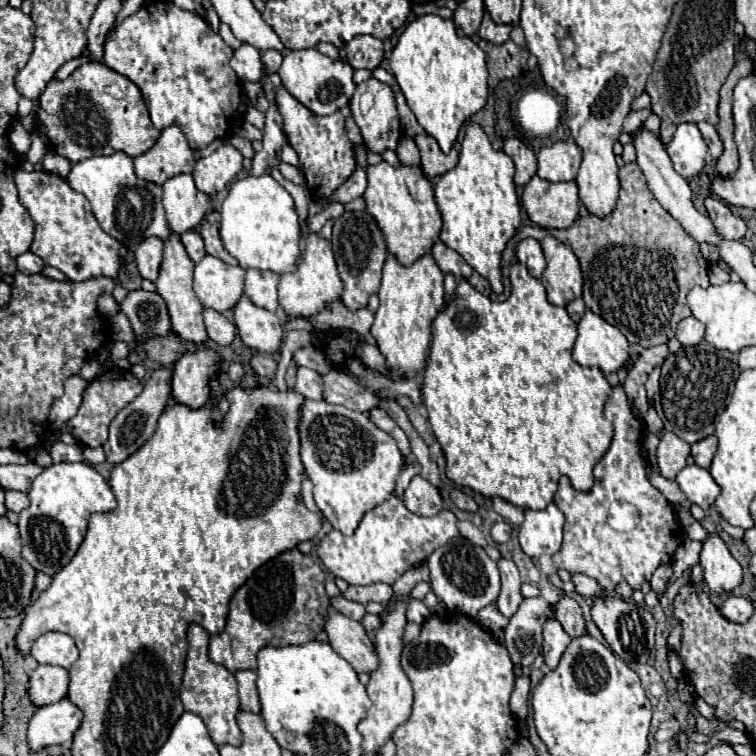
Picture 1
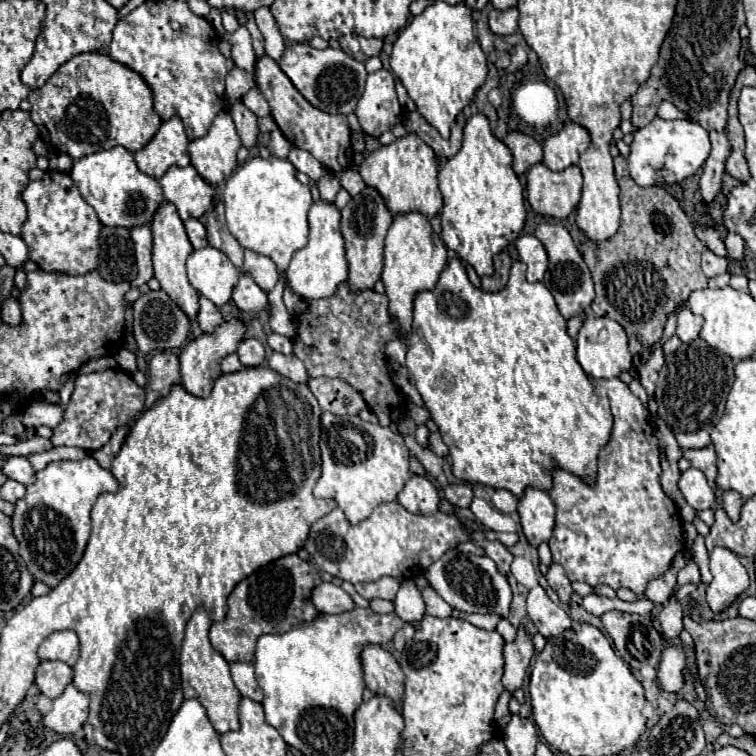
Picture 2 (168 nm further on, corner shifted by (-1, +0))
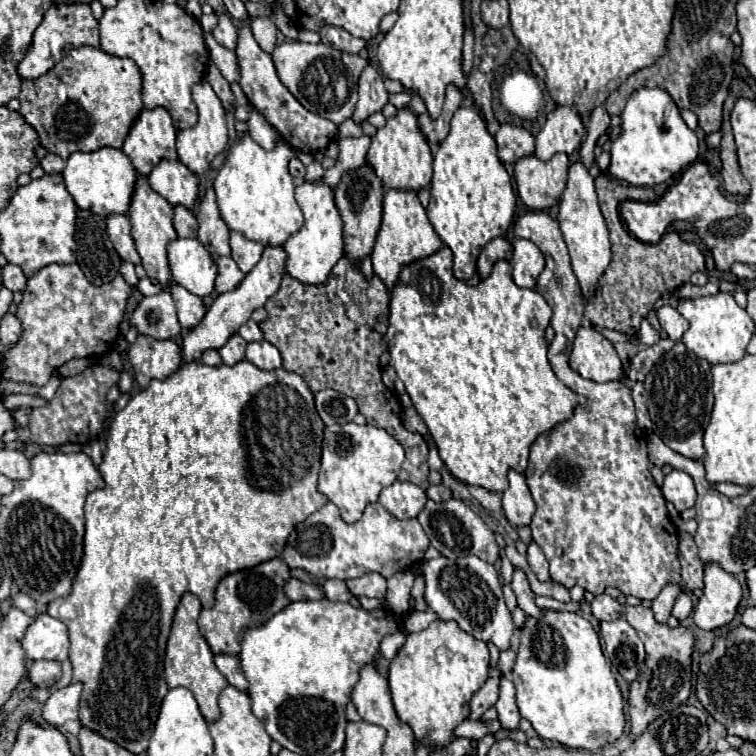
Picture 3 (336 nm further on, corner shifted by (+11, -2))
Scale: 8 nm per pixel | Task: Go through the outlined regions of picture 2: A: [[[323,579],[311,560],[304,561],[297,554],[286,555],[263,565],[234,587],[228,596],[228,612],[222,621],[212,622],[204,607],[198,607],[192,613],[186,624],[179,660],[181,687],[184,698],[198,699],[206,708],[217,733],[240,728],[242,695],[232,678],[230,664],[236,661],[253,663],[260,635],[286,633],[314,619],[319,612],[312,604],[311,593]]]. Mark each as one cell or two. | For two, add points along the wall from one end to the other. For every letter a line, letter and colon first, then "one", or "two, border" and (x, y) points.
A: two, border (212, 622), (208, 630), (210, 643), (229, 664)

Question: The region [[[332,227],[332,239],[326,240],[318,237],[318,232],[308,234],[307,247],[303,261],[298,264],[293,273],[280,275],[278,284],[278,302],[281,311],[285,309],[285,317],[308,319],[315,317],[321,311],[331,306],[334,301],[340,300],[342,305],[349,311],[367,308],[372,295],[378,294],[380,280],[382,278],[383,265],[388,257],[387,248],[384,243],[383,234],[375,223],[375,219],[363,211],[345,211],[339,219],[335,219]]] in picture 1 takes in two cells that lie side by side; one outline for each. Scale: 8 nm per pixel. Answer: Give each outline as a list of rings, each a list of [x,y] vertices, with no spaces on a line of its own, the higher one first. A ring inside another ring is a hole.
[[[367,210],[345,211],[333,222],[330,243],[343,283],[340,301],[349,311],[367,308],[372,295],[378,294],[383,265],[388,257],[383,234]]]
[[[310,232],[306,241],[305,255],[303,255],[303,261],[298,264],[297,270],[280,275],[278,302],[281,311],[285,309],[287,318],[301,317],[301,319],[311,320],[315,315],[331,306],[334,301],[340,300],[343,292],[343,283],[339,278],[330,240],[318,237],[318,232]]]

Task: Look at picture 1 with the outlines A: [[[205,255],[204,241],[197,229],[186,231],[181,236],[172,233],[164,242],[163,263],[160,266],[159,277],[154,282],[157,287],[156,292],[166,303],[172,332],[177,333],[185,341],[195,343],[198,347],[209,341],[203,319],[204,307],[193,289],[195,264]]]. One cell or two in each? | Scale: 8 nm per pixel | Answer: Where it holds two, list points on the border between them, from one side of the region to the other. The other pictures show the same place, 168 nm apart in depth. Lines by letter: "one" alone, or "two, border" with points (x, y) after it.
A: two, border (180, 236), (180, 243), (194, 264)

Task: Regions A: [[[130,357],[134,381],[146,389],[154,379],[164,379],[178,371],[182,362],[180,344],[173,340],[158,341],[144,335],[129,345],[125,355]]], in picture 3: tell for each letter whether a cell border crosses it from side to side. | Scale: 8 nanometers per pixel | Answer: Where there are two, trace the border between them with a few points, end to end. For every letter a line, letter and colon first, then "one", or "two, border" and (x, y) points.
A: one

